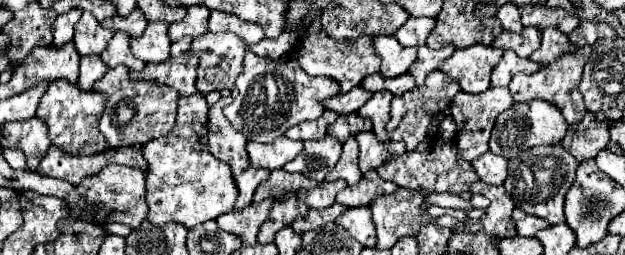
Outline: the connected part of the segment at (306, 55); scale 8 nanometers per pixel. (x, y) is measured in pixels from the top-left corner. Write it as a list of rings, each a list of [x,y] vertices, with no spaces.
[[[324,31],[308,35],[306,39],[300,41],[298,59],[300,59],[300,67],[308,75],[324,75],[336,79],[340,83],[342,93],[360,85],[364,77],[380,71],[380,57],[372,47],[372,39],[356,39],[356,43],[334,43],[334,39],[328,37]]]

